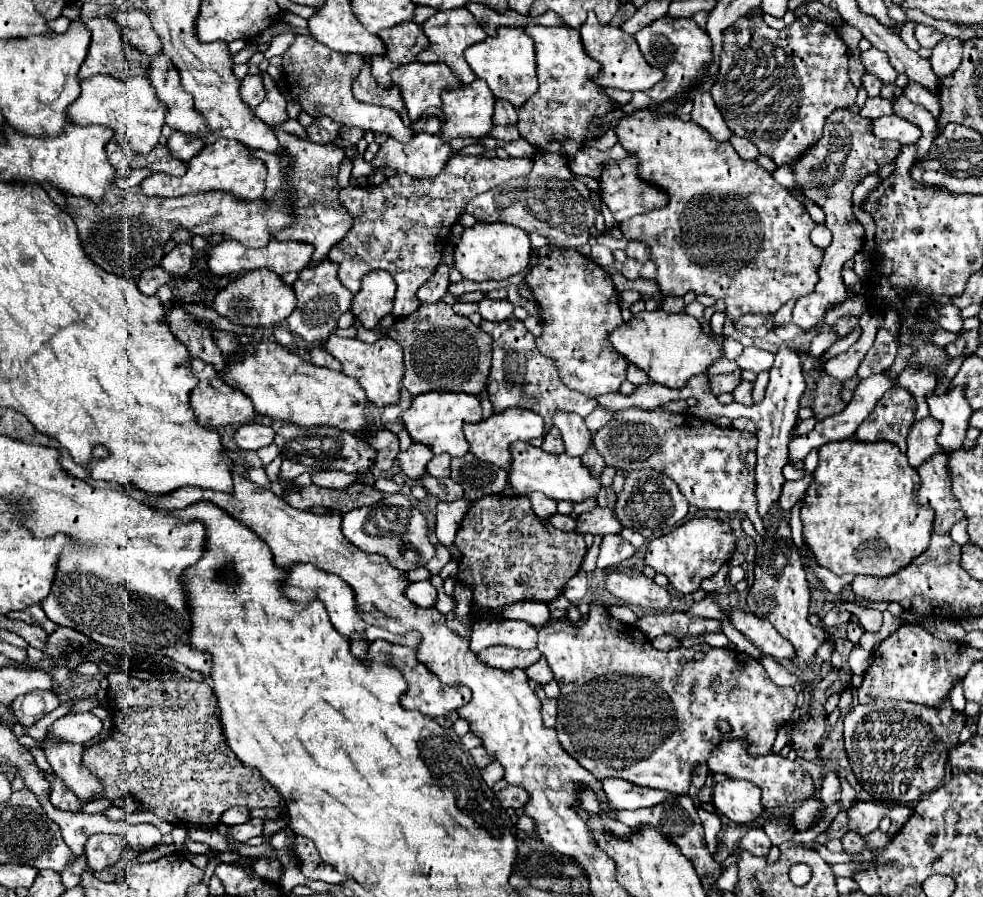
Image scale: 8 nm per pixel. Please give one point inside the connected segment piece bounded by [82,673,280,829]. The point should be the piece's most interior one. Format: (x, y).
(165, 748)

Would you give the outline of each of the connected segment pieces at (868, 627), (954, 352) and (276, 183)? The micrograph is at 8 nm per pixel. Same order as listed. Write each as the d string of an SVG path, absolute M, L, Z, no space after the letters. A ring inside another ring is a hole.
M834 603L840 611L850 611L858 617L862 629L867 632L878 632L882 626L882 612L877 609L867 608L860 604L853 603Z
M958 333L958 339L952 341L952 343L948 343L948 345L944 347L944 351L946 351L948 355L952 355L952 357L964 357L964 347L966 347L966 341L964 341L964 337Z
M272 127L272 129L278 137L280 147L290 157L288 167L280 165L278 153L266 153L260 149L250 149L250 155L260 159L268 169L266 189L264 189L262 199L270 201L280 191L286 191L288 197L292 199L294 223L290 227L284 227L282 231L272 233L272 237L278 241L302 241L302 243L314 245L314 255L312 255L310 265L316 265L324 257L328 257L330 249L338 241L342 241L344 235L348 233L348 229L352 227L352 217L348 217L348 211L338 201L338 183L336 183L336 175L338 175L340 163L344 161L346 153L342 147L332 145L332 143L330 145L318 145L318 143L308 141L308 139L300 139L296 135L290 135L284 129L278 129L278 127Z

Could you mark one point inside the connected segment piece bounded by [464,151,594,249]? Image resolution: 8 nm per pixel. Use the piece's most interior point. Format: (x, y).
(550, 202)

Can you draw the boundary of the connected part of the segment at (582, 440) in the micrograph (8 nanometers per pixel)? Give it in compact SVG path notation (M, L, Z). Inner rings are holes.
M560 413L554 417L554 425L562 433L566 455L582 457L592 445L592 433L586 429L582 417L576 417L574 413Z

